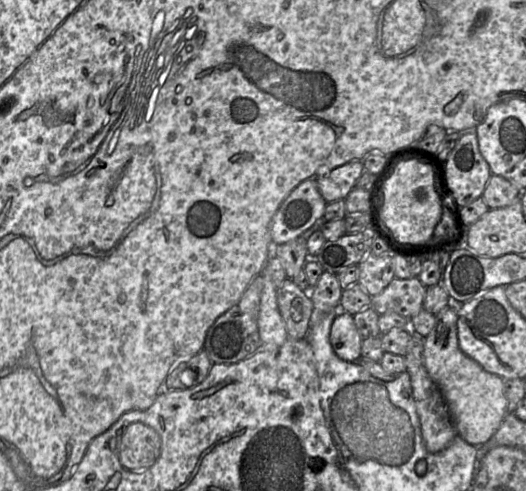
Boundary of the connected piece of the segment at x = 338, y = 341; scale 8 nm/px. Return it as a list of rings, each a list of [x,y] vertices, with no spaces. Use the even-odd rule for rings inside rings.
[[[339,311],[330,330],[330,343],[335,354],[347,362],[359,361],[363,337],[354,323],[354,315]]]

